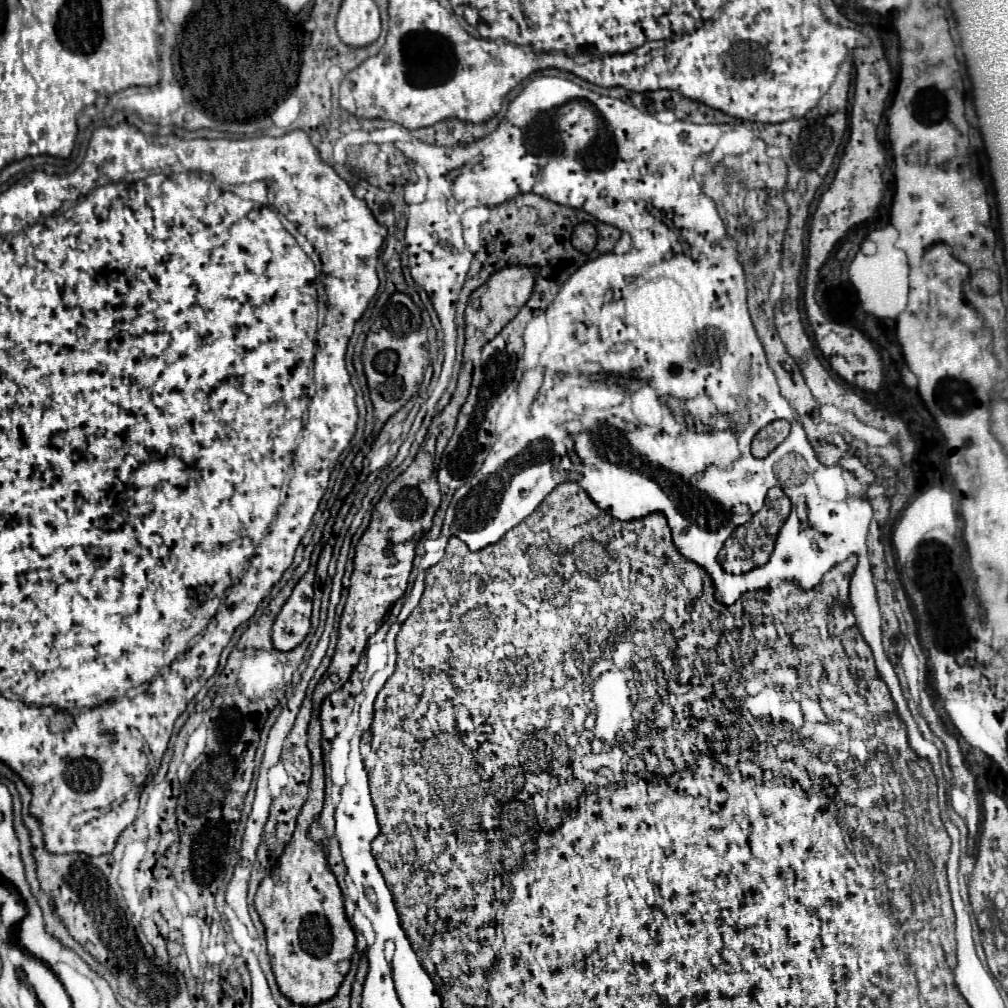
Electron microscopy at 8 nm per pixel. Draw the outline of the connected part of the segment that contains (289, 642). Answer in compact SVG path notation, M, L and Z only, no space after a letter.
M311 559L310 567L296 584L292 596L282 606L272 626L272 642L276 650L288 652L296 648L310 632L310 610L314 595L314 582L318 559Z

